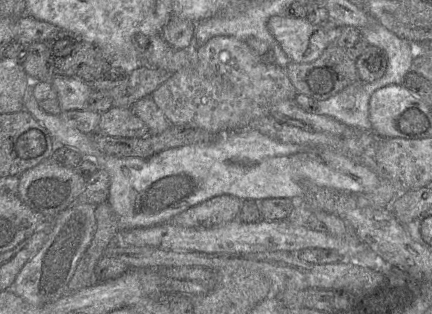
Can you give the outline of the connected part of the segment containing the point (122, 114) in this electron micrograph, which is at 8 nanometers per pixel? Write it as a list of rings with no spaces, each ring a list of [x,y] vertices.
[[[112,106],[102,113],[97,131],[113,137],[143,137],[150,133],[147,125],[131,109]]]

